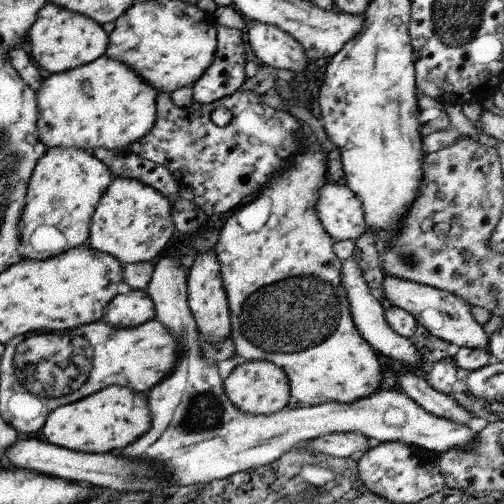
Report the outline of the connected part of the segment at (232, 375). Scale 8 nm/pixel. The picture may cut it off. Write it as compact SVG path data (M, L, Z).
M251 360L235 366L223 382L225 396L229 396L231 404L237 406L243 414L253 416L271 416L291 406L291 386L283 368L269 360Z

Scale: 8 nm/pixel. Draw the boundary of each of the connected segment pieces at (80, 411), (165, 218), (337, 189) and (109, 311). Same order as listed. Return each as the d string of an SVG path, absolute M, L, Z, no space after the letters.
M109 386L85 400L61 406L53 410L45 426L39 430L39 436L59 448L83 452L83 454L109 454L121 452L127 446L135 444L141 436L151 430L151 410L149 410L149 394L133 392L121 386Z
M113 178L91 216L89 246L115 256L123 266L143 264L153 262L153 258L167 246L173 232L171 200L167 196L139 180Z
M327 182L319 190L317 202L317 216L325 228L325 232L335 242L355 242L359 236L365 234L365 212L361 200L349 190L349 186L339 186Z
M125 288L105 308L105 324L113 328L137 328L155 318L155 304L145 290Z

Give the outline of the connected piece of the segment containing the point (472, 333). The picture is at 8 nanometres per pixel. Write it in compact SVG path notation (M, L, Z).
M387 276L381 282L381 290L385 296L385 304L391 308L401 308L405 312L409 312L419 326L423 326L431 336L449 342L453 346L459 348L471 348L471 350L485 350L489 344L489 338L485 336L485 332L481 330L481 324L475 322L473 314L471 314L471 306L467 302L463 302L461 298L457 298L451 292L443 292L431 286L423 286L411 280L401 280L401 278L393 278Z

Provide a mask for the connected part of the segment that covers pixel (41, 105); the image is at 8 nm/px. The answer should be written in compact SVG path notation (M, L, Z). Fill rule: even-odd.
M105 54L81 68L63 74L51 74L43 80L41 88L35 94L39 110L37 132L49 150L123 150L147 136L157 120L159 92L133 68Z

